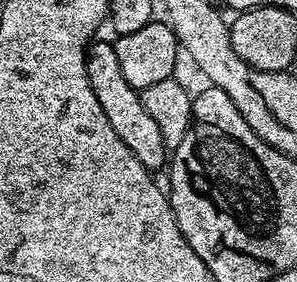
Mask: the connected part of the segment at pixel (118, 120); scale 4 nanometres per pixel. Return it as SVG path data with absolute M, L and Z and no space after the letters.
M91 41L86 47L86 71L88 72L88 84L92 84L92 92L96 92L96 100L100 100L100 108L108 116L108 124L116 128L116 136L120 136L123 147L129 153L144 164L144 168L151 172L158 172L158 169L165 167L168 162L168 151L164 140L160 137L160 128L153 122L152 116L142 103L142 95L139 91L124 80L124 71L120 69L120 60L116 60L114 42Z

